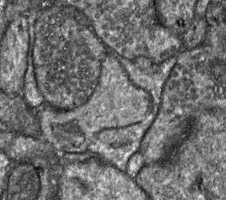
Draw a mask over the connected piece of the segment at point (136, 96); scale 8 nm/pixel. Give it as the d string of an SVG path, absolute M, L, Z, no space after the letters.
M107 54L98 84L86 103L71 110L58 110L47 105L34 111L37 112L43 140L60 153L83 153L88 151L88 146L100 131L138 123L145 118L151 106L150 94L135 86L117 58Z

